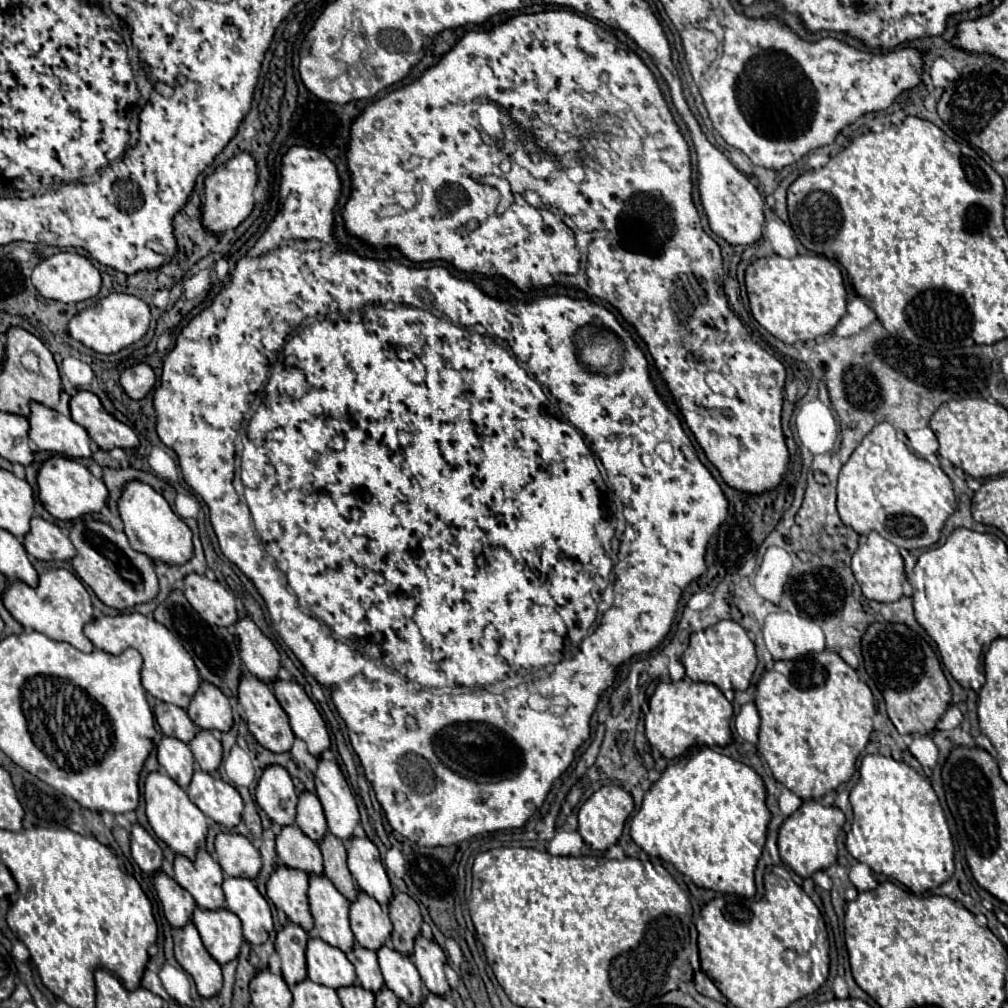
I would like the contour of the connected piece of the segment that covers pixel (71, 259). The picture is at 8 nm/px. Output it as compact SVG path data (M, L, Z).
M56 253L36 265L36 269L32 271L32 283L38 289L38 293L46 299L56 299L62 303L78 303L98 295L102 277L86 257L78 253Z

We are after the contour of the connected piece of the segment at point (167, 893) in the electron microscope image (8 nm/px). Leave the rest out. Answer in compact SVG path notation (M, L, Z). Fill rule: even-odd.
M166 873L154 875L154 887L158 893L158 899L164 909L166 921L174 927L180 929L186 923L190 923L190 917L196 909L196 903L188 891L178 887L174 879L170 879Z

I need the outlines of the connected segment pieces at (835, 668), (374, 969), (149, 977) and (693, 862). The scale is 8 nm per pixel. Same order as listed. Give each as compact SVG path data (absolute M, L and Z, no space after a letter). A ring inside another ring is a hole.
M828 649L796 657L792 661L776 661L774 667L758 681L754 705L760 715L758 751L766 759L772 775L804 801L820 799L852 777L856 759L872 735L872 717L876 713L870 687L850 665L842 661L838 653Z
M354 947L354 951L350 951L348 959L356 967L360 987L364 987L366 991L372 991L372 993L378 993L384 987L384 977L380 973L378 957L374 951L366 951L364 947Z
M146 969L144 979L142 979L142 983L140 983L140 985L142 985L144 989L148 989L148 991L152 991L152 993L160 995L162 999L172 1001L172 999L170 999L170 995L166 993L166 989L162 987L162 983L160 983L160 979L158 979L158 975L156 975L156 971L154 971L154 969Z
M702 747L668 765L660 779L652 783L652 787L644 793L640 811L630 821L630 837L648 855L672 863L698 887L752 897L756 893L754 869L766 843L768 823L770 811L766 809L766 789L760 775L740 761Z

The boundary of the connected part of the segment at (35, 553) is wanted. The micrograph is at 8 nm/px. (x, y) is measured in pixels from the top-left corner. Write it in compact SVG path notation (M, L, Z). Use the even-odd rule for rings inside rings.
M34 517L30 527L30 533L24 537L24 547L38 561L70 561L76 557L76 549L68 535L64 535L54 523Z

